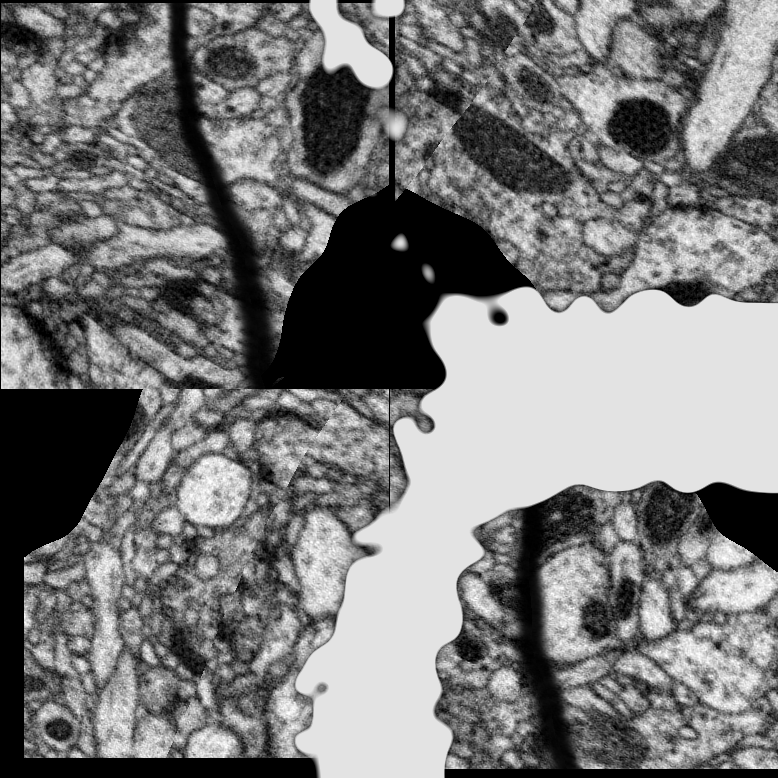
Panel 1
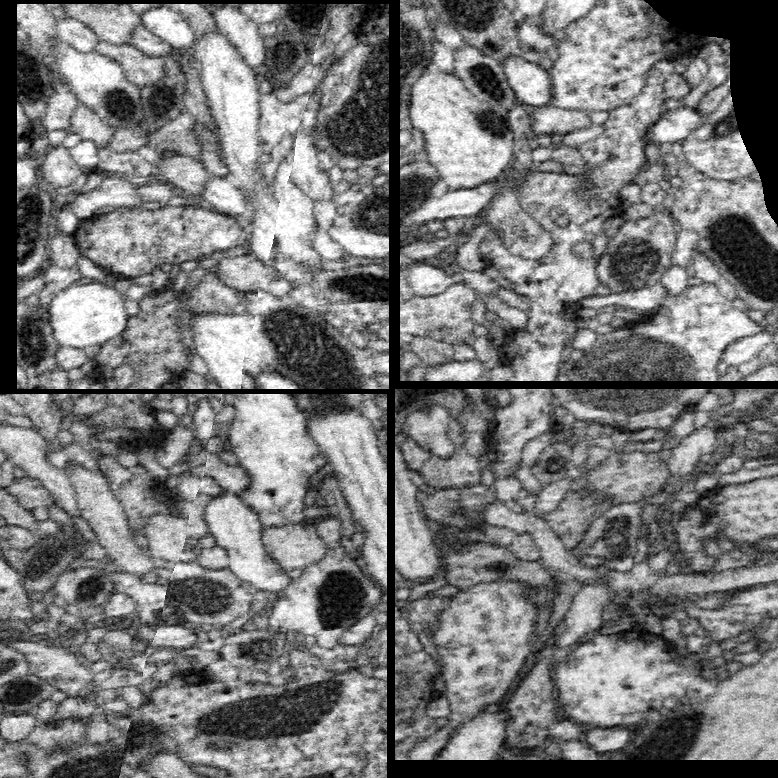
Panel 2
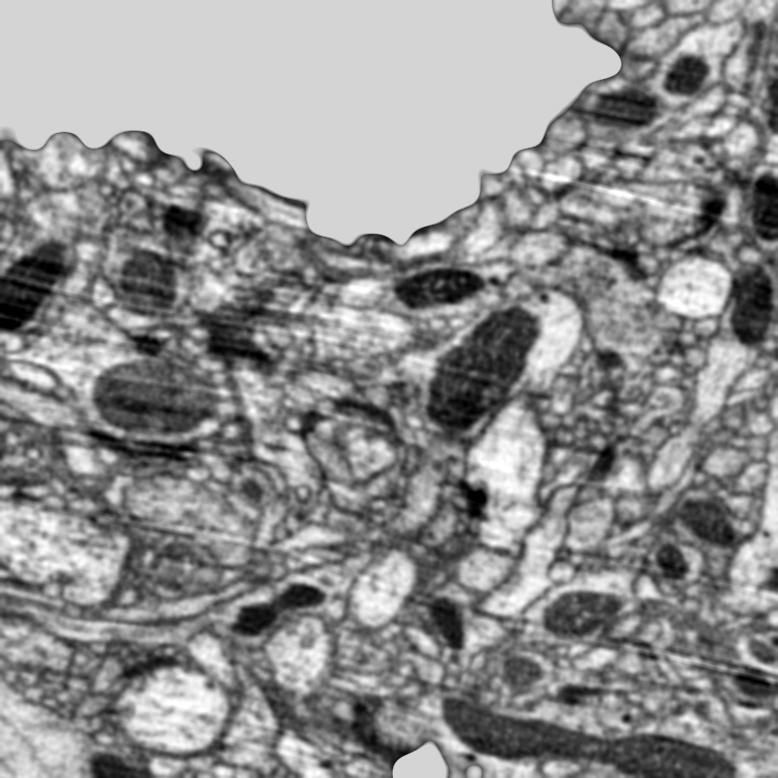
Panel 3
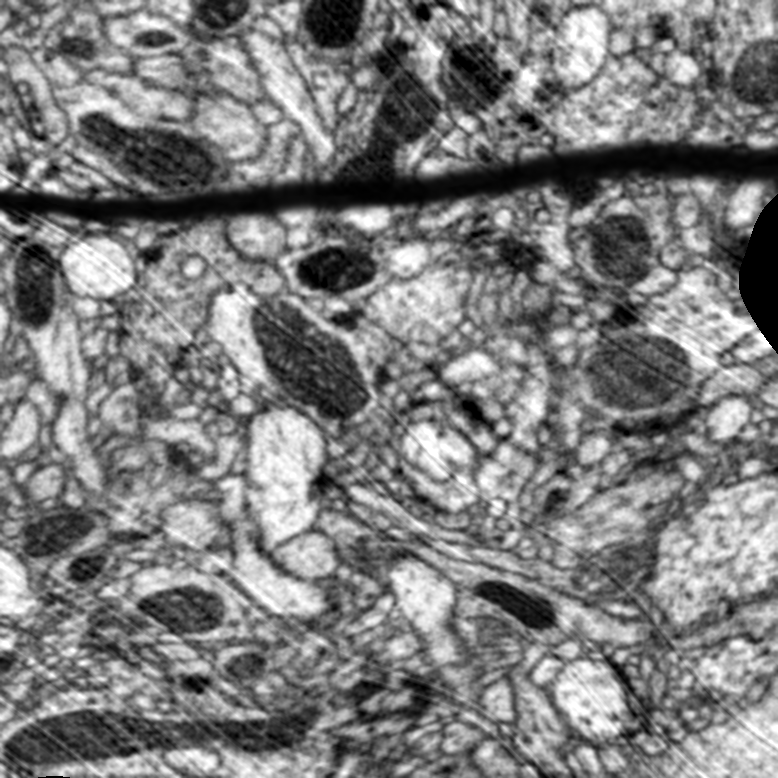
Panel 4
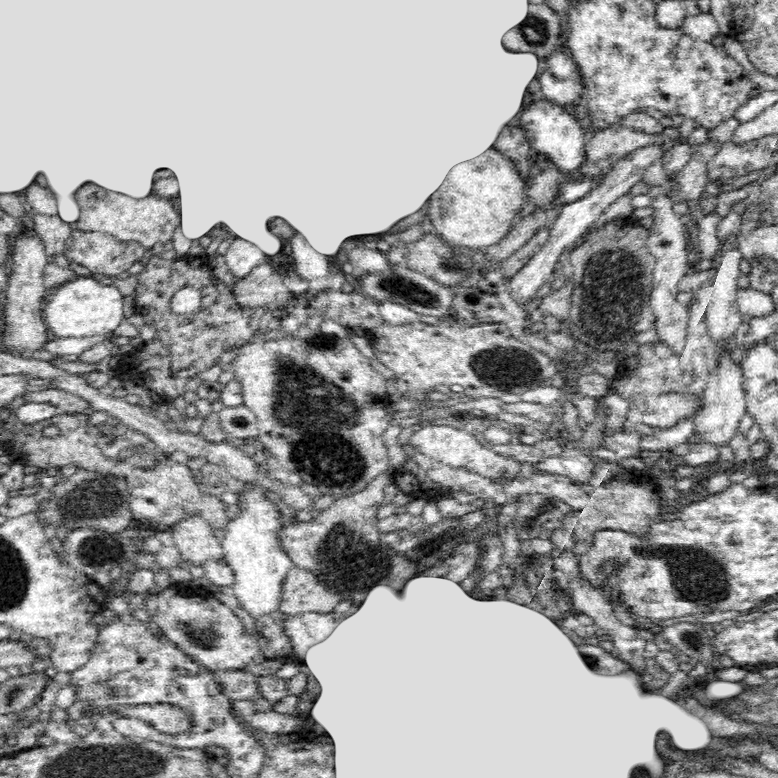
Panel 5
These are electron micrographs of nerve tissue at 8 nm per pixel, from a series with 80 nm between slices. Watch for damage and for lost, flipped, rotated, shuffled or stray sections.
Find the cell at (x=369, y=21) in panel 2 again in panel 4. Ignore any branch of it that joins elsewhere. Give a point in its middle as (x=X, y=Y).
(x=380, y=145)

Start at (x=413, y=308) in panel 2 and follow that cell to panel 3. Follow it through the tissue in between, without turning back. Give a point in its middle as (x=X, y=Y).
(x=340, y=333)

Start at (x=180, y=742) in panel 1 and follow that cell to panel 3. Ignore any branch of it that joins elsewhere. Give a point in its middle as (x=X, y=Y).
(x=589, y=524)

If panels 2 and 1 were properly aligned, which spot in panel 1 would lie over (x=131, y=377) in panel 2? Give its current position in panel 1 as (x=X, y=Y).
(x=212, y=575)

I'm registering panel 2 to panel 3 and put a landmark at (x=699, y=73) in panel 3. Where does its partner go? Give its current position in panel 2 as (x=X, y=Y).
(x=107, y=104)

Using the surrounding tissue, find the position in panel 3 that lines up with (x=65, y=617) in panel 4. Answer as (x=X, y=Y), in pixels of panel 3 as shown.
(x=686, y=620)

